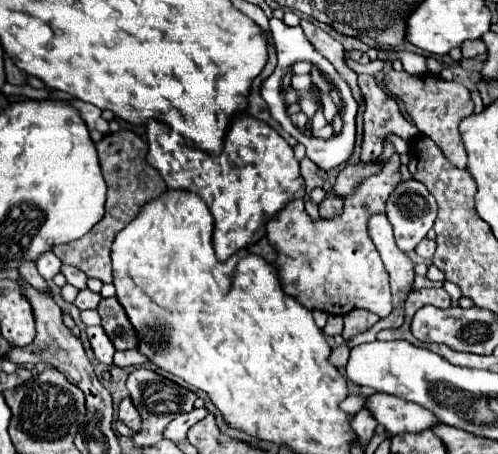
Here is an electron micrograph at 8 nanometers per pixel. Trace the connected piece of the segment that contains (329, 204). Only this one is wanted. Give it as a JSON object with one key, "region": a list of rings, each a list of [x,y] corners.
{"region":[[[327,194],[325,200],[319,204],[321,218],[335,218],[335,216],[339,216],[339,212],[343,212],[343,198]]]}

